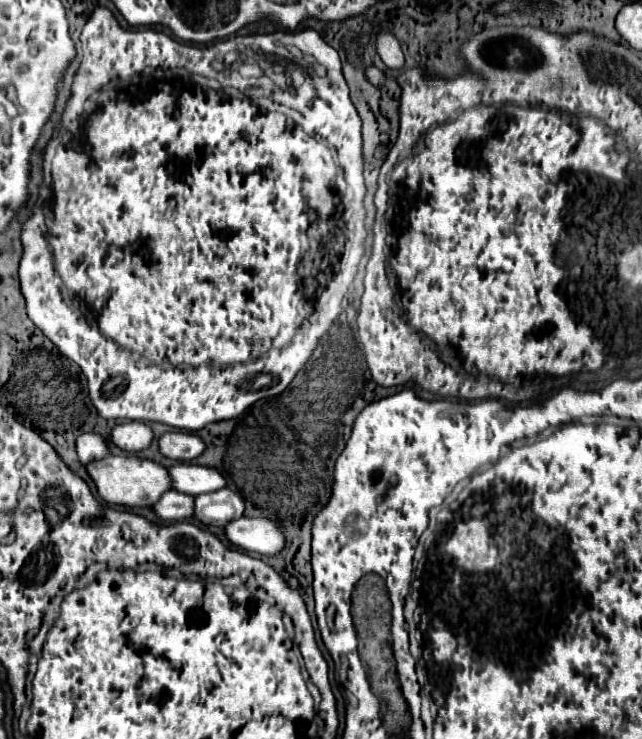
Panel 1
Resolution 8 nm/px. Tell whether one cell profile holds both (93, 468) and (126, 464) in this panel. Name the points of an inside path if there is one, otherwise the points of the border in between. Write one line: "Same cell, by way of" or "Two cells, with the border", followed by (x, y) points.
Same cell, by way of (100, 471)

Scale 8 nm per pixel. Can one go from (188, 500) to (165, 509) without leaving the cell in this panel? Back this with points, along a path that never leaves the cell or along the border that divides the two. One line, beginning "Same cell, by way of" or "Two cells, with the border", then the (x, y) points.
Same cell, by way of (181, 511)

